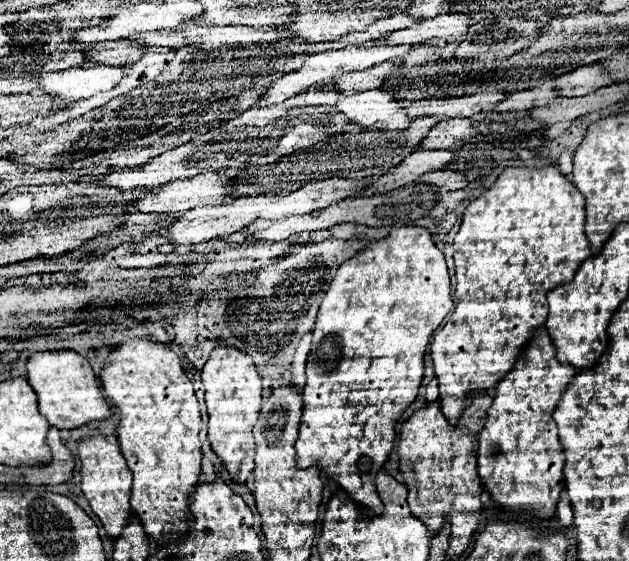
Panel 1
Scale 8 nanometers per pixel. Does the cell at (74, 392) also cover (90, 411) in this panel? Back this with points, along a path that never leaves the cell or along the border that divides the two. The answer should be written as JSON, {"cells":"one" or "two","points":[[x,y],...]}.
{"cells":"one","points":[[81,403]]}

